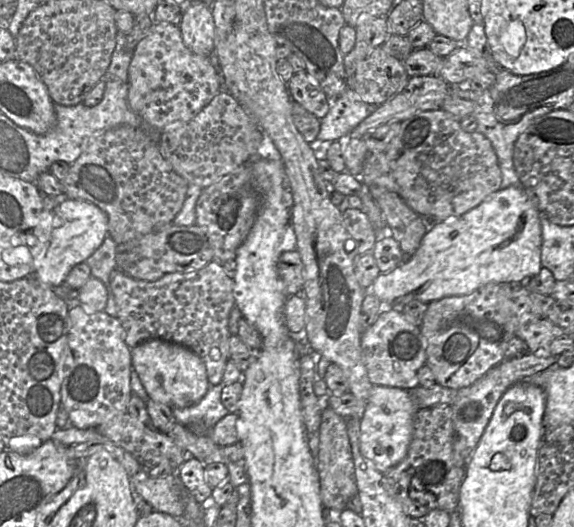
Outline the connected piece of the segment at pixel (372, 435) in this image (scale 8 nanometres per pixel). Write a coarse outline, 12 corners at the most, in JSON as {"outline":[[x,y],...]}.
{"outline":[[373,385],[359,450],[385,474],[407,455],[419,409],[405,389]]}

